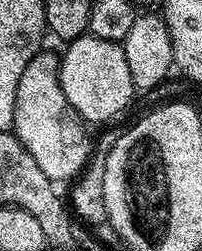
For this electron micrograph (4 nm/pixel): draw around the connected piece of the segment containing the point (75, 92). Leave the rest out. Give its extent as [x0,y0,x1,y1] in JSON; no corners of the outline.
[59,35,135,122]

